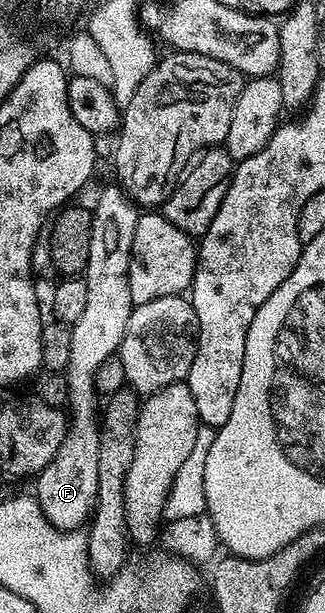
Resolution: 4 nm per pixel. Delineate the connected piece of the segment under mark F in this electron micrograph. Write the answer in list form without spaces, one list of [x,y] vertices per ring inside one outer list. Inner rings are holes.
[[[111,184],[107,190],[98,194],[98,199],[92,205],[92,240],[88,248],[88,264],[84,271],[84,277],[88,284],[88,301],[84,307],[84,313],[80,320],[76,320],[70,326],[72,332],[72,349],[68,356],[68,364],[64,371],[68,380],[68,425],[66,439],[63,440],[56,456],[36,476],[38,482],[34,486],[36,495],[44,516],[57,530],[68,531],[81,527],[94,513],[94,501],[96,500],[96,488],[98,477],[96,476],[96,456],[100,448],[100,395],[94,387],[96,380],[96,368],[100,368],[103,360],[108,360],[118,352],[120,344],[124,340],[124,332],[128,328],[130,314],[135,305],[132,300],[132,292],[128,288],[128,272],[130,271],[130,253],[132,252],[132,240],[136,236],[136,224],[138,223],[139,207],[130,201],[125,190],[117,184]]]

